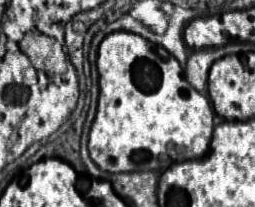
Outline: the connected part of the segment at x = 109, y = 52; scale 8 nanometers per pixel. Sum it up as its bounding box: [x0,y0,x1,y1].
[88,32,214,174]

